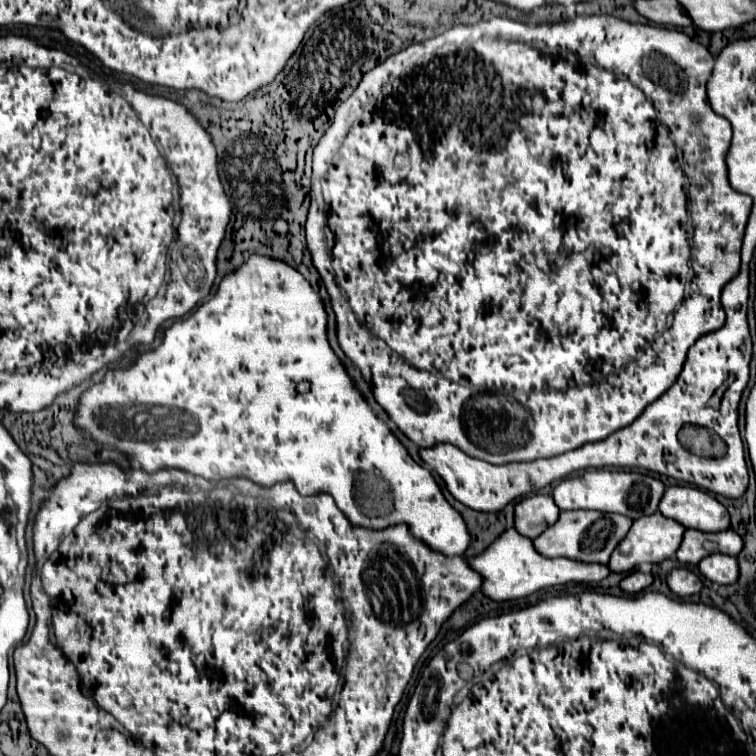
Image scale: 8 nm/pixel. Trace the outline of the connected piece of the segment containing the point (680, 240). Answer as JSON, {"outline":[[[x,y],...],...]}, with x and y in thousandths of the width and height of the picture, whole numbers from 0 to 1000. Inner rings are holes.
{"outline":[[[759,21],[712,34],[651,24],[648,29],[608,34],[606,42],[601,34],[585,48],[545,58],[513,74],[481,98],[466,127],[447,140],[439,167],[414,198],[414,228],[431,230],[426,235],[426,254],[423,235],[415,230],[413,270],[403,296],[405,325],[437,390],[450,459],[492,511],[495,529],[548,587],[569,593],[579,585],[593,585],[619,603],[648,614],[672,614],[730,606],[762,595],[770,587],[799,582],[817,566],[836,561],[857,534],[870,529],[894,505],[910,460],[926,444],[958,431],[952,386],[979,354],[981,312],[995,262],[963,243],[960,201],[968,175],[963,159],[950,153],[934,130],[934,108],[942,87],[944,77],[926,56],[899,40],[876,34],[828,29],[812,21]],[[836,108],[852,108],[852,119]],[[630,519],[675,521],[690,534],[698,534],[704,550],[709,550],[704,582],[693,593],[677,593],[677,598],[646,598],[646,593],[624,587],[608,553],[614,532]]]}

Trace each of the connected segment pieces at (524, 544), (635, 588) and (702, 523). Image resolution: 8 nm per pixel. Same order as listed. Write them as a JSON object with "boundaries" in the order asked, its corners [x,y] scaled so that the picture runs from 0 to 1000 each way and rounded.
{"boundaries":[[[[680,698],[667,701],[638,733],[616,738],[616,743],[627,757],[638,762],[638,786],[653,796],[696,791],[717,778],[751,772],[751,770],[762,770],[762,772],[794,770],[807,759],[804,749],[796,749],[796,746],[767,746],[751,738],[733,738],[733,741],[717,738],[706,728],[704,714],[696,709],[688,709]]],[[[836,757],[831,759],[823,770],[820,770],[820,778],[831,786],[844,786],[849,783],[852,778],[857,778],[862,772],[862,759],[849,759],[849,757]]],[[[918,643],[881,646],[870,675],[876,683],[894,688],[905,698],[921,698],[926,704],[952,704],[966,698],[960,672]]]]}

